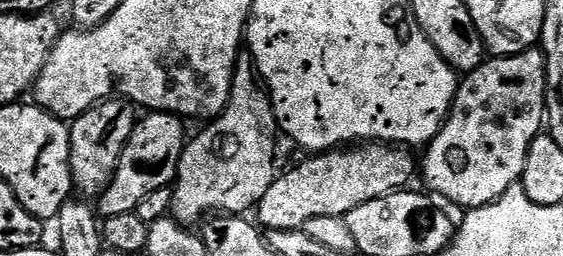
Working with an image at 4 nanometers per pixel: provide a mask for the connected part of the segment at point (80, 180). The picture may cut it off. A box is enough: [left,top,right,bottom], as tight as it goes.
[70,98,137,198]

